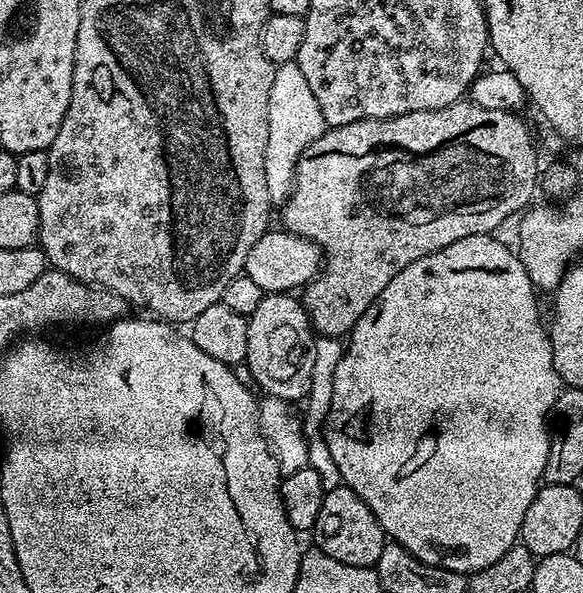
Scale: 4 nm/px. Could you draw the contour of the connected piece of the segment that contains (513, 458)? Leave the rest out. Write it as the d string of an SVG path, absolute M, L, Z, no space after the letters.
M477 233L456 239L456 243L448 243L448 247L440 251L424 255L424 259L416 259L416 263L408 263L408 267L404 267L404 271L400 271L400 275L396 275L384 291L380 291L368 311L360 315L349 331L332 379L331 410L324 414L326 449L330 452L327 453L328 460L336 463L342 484L356 491L356 495L368 503L387 538L397 541L424 563L467 575L478 573L499 561L519 540L524 511L528 511L532 499L538 494L542 472L548 463L551 434L548 429L546 433L546 416L550 408L558 405L558 396L564 388L552 363L550 335L544 317L542 321L538 314L539 294L532 279L528 279L528 271L524 271L524 263L517 252L496 238L489 233Z

